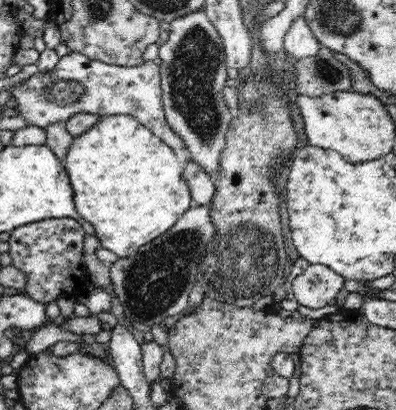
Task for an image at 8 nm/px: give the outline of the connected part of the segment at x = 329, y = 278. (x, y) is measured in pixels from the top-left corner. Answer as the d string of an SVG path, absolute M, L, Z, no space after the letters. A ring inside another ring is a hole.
M309 264L292 280L291 291L297 302L306 308L324 308L344 288L343 276L324 264Z

